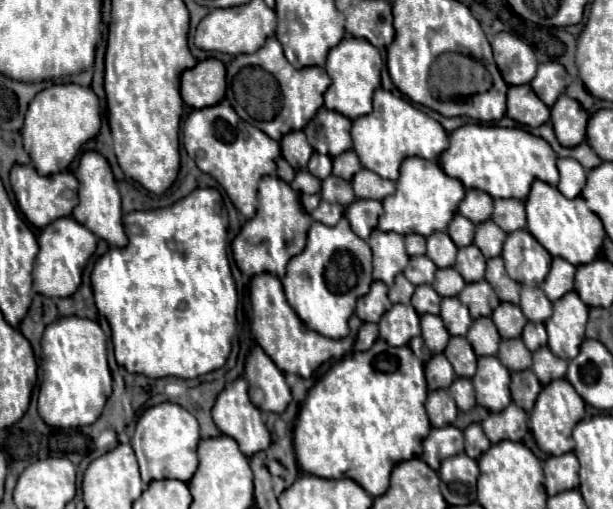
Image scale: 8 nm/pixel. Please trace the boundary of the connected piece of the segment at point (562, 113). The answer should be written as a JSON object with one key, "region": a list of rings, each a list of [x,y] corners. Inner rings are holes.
{"region":[[[559,96],[555,106],[551,108],[551,122],[555,128],[555,136],[561,146],[573,148],[585,140],[585,128],[587,128],[589,112],[583,110],[583,106],[569,98]]]}

